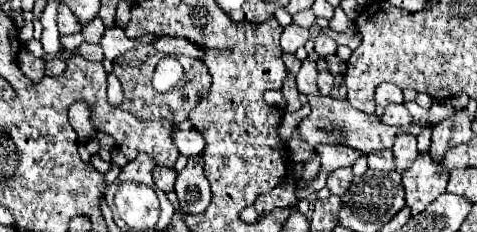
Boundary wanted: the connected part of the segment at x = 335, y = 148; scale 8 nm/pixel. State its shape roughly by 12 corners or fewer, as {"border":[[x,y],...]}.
{"border":[[319,145],[321,169],[305,187],[295,189],[295,205],[321,191],[333,169],[353,167],[357,149]]}

